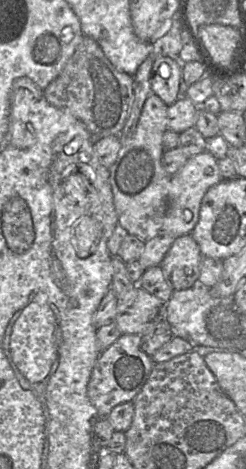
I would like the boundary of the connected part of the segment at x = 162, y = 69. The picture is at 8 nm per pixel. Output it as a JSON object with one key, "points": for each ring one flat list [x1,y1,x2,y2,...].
{"points":[[168,56,154,57,151,70,151,93,170,106,178,99,184,61]]}

